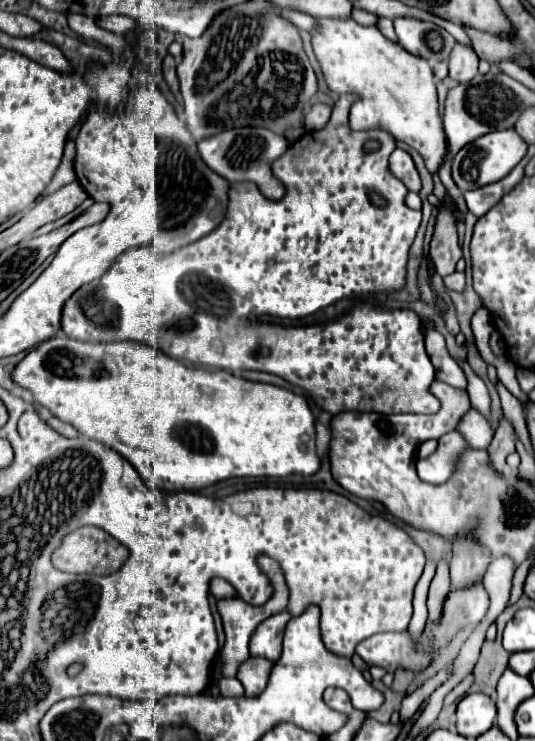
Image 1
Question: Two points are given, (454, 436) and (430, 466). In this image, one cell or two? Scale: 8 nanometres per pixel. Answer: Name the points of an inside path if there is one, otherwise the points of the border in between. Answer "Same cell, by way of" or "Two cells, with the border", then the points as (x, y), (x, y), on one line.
Same cell, by way of (432, 472)

